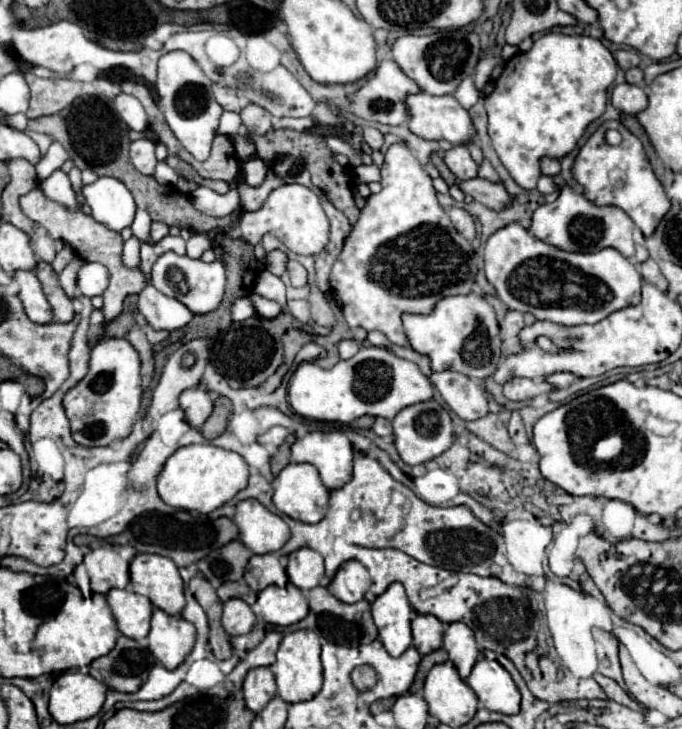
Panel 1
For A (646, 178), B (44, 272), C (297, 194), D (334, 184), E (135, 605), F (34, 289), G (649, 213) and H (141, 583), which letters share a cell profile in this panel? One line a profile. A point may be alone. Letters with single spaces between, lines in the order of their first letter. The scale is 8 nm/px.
A G
B
C
D
E
F
H

